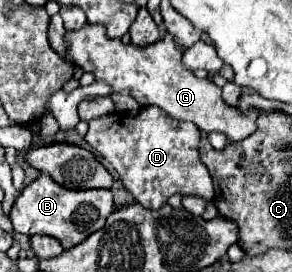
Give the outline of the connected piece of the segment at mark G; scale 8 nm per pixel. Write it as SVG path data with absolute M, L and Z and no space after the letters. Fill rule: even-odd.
M86 23L80 31L68 31L66 41L70 43L70 55L80 69L110 83L114 93L130 89L132 97L144 107L156 105L174 119L194 123L204 133L220 131L226 135L228 143L242 141L256 129L260 109L248 109L242 113L238 107L226 105L220 95L220 87L216 87L210 79L194 77L194 73L182 65L184 49L176 45L170 33L152 45L136 47L132 43L124 45L120 39L110 39L106 35L106 27L102 25Z

